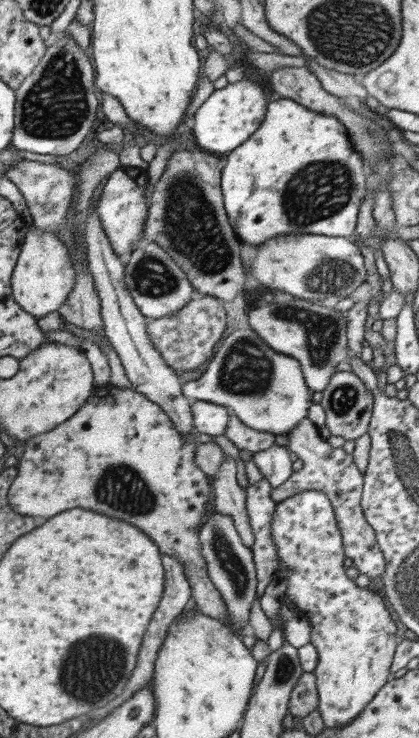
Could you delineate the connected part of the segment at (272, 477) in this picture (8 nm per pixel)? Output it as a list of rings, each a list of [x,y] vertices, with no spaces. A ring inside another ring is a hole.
[[[273,443],[269,448],[252,454],[253,464],[272,488],[285,482],[292,473],[289,453],[285,447]]]

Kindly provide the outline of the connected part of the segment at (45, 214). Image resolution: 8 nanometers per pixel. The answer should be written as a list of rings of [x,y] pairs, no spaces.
[[[23,159],[11,165],[4,174],[22,194],[28,213],[32,218],[31,224],[36,229],[57,233],[63,226],[63,220],[67,218],[67,210],[71,209],[71,198],[75,190],[74,176],[59,165],[45,164],[38,161]]]

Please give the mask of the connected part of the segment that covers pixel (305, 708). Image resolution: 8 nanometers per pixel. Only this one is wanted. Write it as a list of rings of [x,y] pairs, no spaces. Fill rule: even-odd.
[[[301,673],[291,689],[288,700],[288,712],[302,718],[315,710],[318,705],[318,696],[315,688],[315,677],[311,673]]]

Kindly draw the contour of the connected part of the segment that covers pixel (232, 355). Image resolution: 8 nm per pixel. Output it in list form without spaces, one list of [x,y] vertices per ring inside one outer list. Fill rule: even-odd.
[[[235,330],[223,338],[221,346],[213,357],[201,377],[187,382],[182,382],[181,395],[192,401],[203,401],[210,404],[223,406],[231,411],[245,426],[261,431],[286,435],[294,426],[306,417],[309,405],[313,404],[312,392],[305,384],[300,364],[296,358],[275,352],[269,348],[253,330]]]

